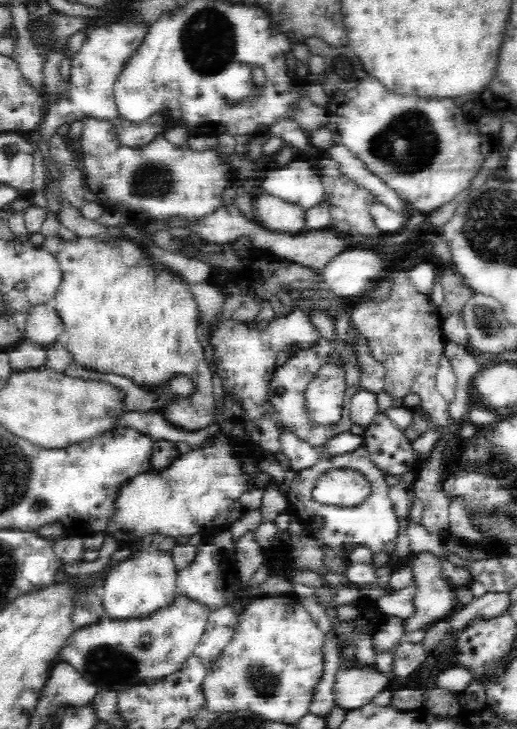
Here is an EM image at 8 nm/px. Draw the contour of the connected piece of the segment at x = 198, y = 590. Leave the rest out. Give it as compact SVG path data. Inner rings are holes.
M207 541L198 547L194 562L180 569L177 574L177 594L189 598L210 613L239 602L243 598L243 587L244 584L238 577L236 563Z

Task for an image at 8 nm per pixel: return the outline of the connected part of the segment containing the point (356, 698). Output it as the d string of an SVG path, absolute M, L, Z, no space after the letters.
M343 665L336 669L333 684L334 703L344 710L354 710L372 702L372 699L387 688L389 680L370 668L358 668L354 665Z

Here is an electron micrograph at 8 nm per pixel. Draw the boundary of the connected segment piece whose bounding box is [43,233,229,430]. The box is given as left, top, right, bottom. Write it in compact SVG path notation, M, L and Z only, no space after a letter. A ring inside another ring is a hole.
M104 233L90 237L76 235L65 240L54 234L45 238L43 246L57 257L63 275L53 305L65 329L64 347L76 363L98 372L126 376L146 387L176 375L193 376L197 392L192 401L179 403L166 410L166 419L187 430L205 428L214 422L228 426L227 419L216 409L212 373L198 338L198 328L201 325L200 306L196 302L192 286L184 280L182 274L175 272L175 275L171 275L168 266L152 254L155 248L150 250L147 244L142 246L142 243L126 236L109 236Z

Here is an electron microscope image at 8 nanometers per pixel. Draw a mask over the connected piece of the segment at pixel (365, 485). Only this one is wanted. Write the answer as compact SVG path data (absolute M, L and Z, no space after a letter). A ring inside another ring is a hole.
M350 469L325 472L315 483L313 498L323 505L357 507L370 494L370 483Z

